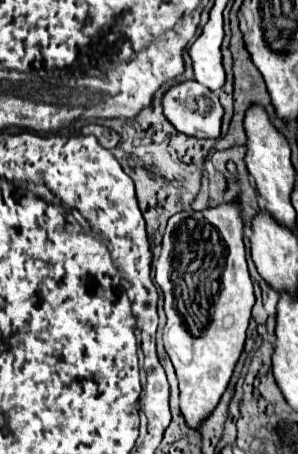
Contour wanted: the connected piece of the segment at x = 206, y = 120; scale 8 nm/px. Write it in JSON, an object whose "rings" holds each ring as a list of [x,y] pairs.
{"rings":[[[187,80],[171,86],[163,94],[161,106],[163,106],[163,116],[175,126],[177,132],[183,132],[195,138],[217,138],[221,134],[223,108],[219,104],[219,96],[215,92],[209,92],[209,88],[197,84],[195,80]]]}

